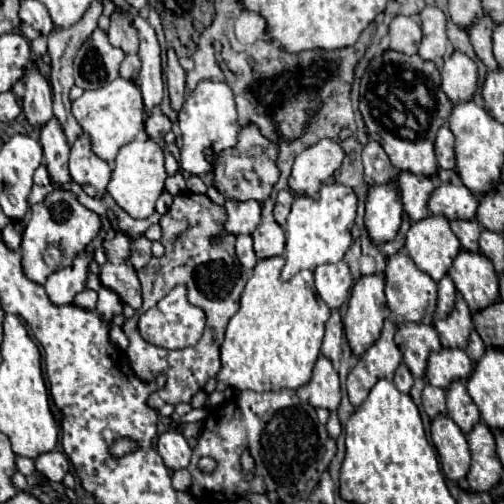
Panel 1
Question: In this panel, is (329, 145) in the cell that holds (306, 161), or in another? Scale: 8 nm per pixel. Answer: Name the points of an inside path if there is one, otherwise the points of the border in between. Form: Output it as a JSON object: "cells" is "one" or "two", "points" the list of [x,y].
{"cells":"one","points":[[316,153]]}

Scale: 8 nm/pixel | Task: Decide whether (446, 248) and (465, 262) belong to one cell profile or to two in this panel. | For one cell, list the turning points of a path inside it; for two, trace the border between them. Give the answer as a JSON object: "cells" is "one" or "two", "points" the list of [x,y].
{"cells":"two","points":[[448,275],[449,268],[451,267],[453,260],[457,257],[458,251],[461,251],[462,249]]}

